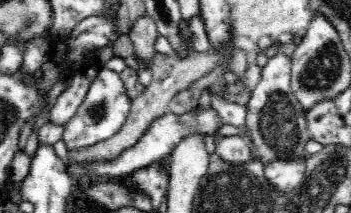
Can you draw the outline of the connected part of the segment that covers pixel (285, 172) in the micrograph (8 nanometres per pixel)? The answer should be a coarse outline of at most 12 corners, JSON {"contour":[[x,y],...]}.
{"contour":[[274,160],[264,166],[275,189],[298,188],[306,160]]}

